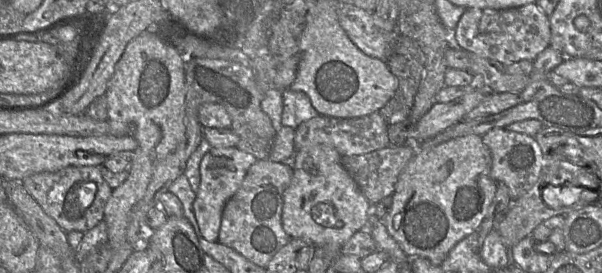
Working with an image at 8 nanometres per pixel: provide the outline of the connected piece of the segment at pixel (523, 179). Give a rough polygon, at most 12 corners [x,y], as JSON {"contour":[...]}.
{"contour":[[493,128],[482,136],[491,178],[512,200],[541,175],[544,155],[534,136]]}

